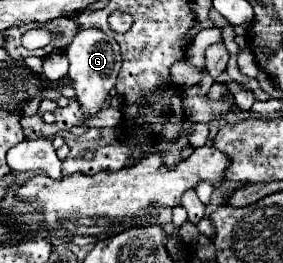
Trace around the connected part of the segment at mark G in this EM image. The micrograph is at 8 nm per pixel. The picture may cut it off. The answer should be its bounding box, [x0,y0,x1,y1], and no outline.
[65,28,121,114]

